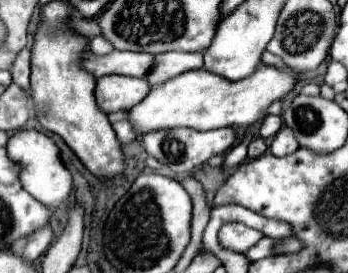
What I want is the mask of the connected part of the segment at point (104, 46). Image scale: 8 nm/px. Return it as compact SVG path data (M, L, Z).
M93 37L91 43L89 43L89 49L95 53L95 55L107 55L113 51L113 45L105 39L105 37Z

